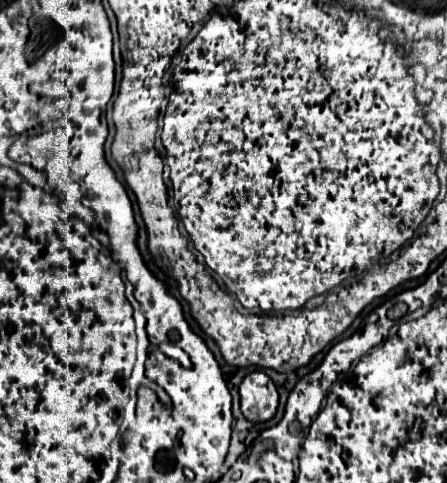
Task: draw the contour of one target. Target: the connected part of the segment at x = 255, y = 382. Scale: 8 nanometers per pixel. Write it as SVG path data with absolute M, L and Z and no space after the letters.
M264 372L248 374L240 384L242 414L250 422L268 422L278 410L278 390Z

